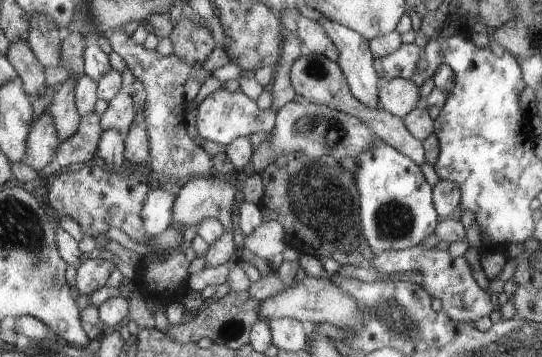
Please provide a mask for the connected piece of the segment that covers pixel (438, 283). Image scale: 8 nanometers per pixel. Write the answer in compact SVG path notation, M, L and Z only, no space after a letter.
M422 245L413 246L404 250L389 250L381 252L370 260L371 268L379 273L403 273L413 270L423 275L421 287L432 297L441 299L443 311L452 319L460 322L473 322L485 315L489 315L495 307L491 297L475 283L471 269L463 256L455 258L449 251L440 251L435 248L424 248Z

